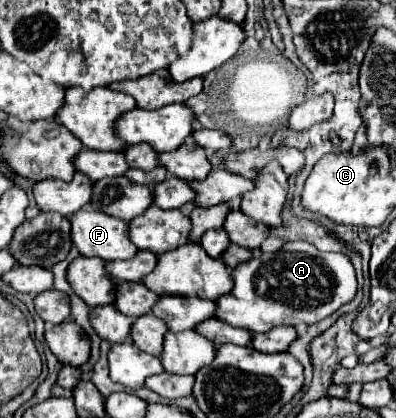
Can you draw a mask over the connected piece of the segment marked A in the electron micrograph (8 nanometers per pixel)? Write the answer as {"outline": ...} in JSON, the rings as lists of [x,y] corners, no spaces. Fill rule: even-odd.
{"outline":[[[306,241],[284,243],[280,251],[262,253],[260,257],[238,265],[232,271],[232,279],[232,291],[216,299],[216,319],[206,319],[198,323],[196,329],[200,335],[214,341],[216,345],[248,345],[250,331],[266,333],[270,331],[270,327],[278,325],[304,327],[310,323],[318,323],[318,319],[332,315],[338,307],[348,303],[358,289],[354,267],[346,255],[322,253]]]}

